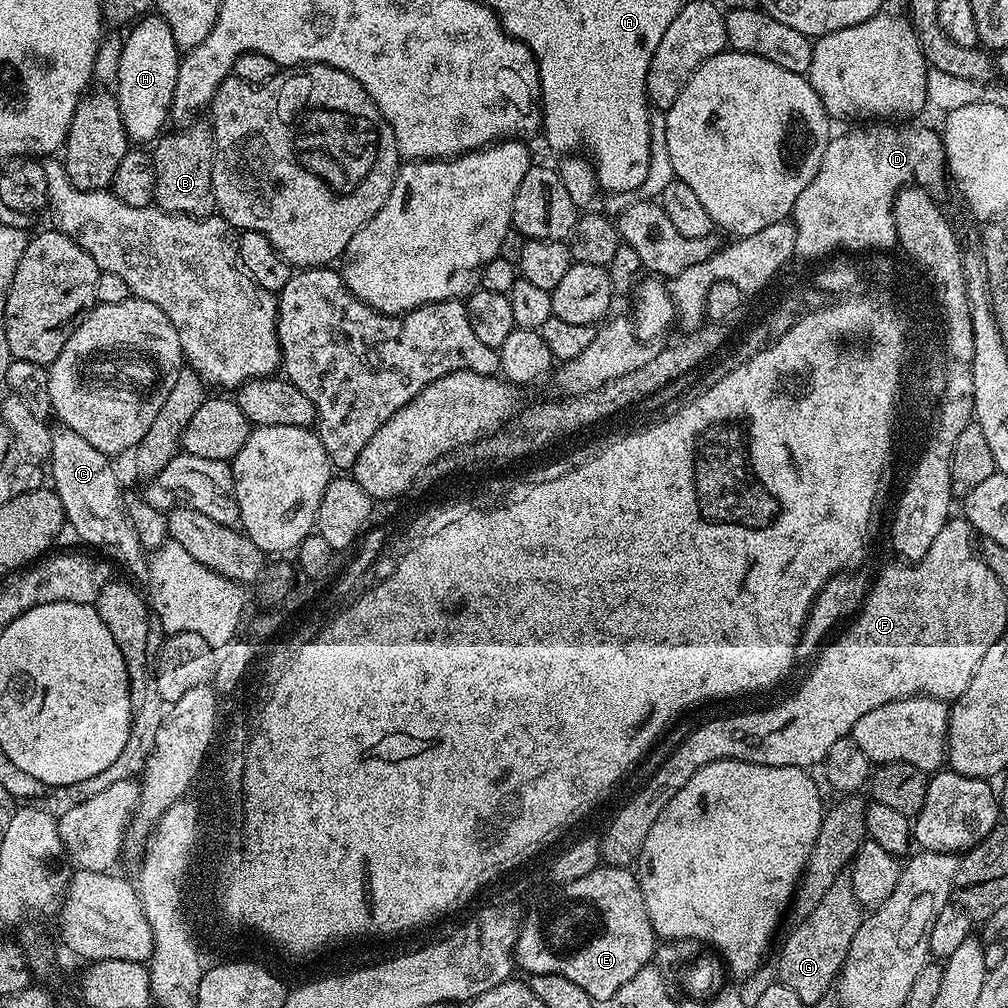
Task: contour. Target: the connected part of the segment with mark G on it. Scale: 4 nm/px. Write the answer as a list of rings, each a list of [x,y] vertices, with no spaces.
[[[847,875],[839,876],[834,886],[822,894],[822,902],[818,902],[818,906],[814,906],[814,910],[810,910],[810,914],[803,917],[800,925],[785,938],[784,949],[780,952],[779,983],[790,986],[805,1006],[815,1006],[825,999],[837,983],[861,919],[862,909],[858,898],[854,898],[851,879]]]

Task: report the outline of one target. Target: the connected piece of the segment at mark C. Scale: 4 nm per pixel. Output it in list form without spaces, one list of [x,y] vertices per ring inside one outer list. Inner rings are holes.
[[[56,430],[52,434],[51,464],[50,480],[53,480],[54,490],[60,496],[70,528],[84,540],[101,540],[106,547],[116,548],[118,555],[125,556],[132,563],[134,571],[143,573],[146,552],[140,547],[138,534],[125,516],[118,496],[116,500],[115,486],[108,484],[109,457],[94,450],[86,438],[78,438],[78,434],[67,430]]]

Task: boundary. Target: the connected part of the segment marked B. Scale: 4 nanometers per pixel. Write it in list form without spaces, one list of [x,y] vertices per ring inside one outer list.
[[[200,124],[170,132],[155,141],[156,152],[151,153],[156,170],[155,203],[166,212],[181,212],[183,216],[203,218],[216,208],[216,196],[212,192],[212,133]]]

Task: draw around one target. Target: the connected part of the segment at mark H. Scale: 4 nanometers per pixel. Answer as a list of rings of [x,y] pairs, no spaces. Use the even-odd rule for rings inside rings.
[[[148,14],[137,19],[130,29],[132,33],[123,37],[122,58],[118,62],[114,95],[129,141],[144,146],[147,140],[155,141],[165,131],[164,123],[172,112],[182,52],[170,34],[168,23],[158,14]]]

